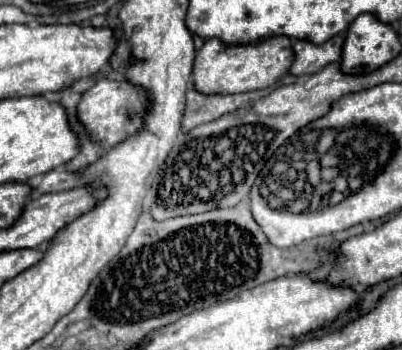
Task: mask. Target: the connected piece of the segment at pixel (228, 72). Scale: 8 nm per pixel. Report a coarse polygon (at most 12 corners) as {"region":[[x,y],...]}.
{"region":[[206,40],[192,80],[200,92],[268,88],[290,72],[292,40]]}

